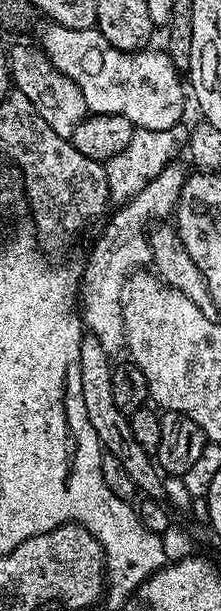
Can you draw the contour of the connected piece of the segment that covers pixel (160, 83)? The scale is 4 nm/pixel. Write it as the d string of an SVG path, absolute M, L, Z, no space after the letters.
M55 23L45 24L40 33L39 48L50 64L78 85L91 114L120 115L128 119L137 130L152 131L179 126L184 113L185 84L180 81L180 72L174 66L167 52L147 47L137 52L122 52L108 42L96 27L86 30L68 29Z

